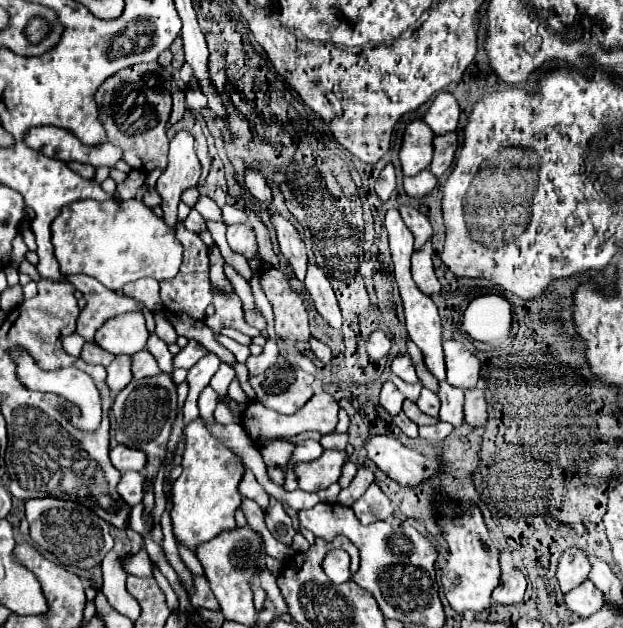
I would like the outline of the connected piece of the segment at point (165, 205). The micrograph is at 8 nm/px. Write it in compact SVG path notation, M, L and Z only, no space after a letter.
M185 129L177 131L169 145L169 165L157 179L155 189L161 195L161 209L165 225L177 223L177 205L185 189L199 183L201 163L193 151L193 135Z

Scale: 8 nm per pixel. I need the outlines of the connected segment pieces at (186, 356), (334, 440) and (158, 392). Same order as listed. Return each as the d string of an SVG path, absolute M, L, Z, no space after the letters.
M191 339L177 355L173 355L173 369L177 369L177 367L191 369L203 355L207 355L207 349L199 341Z
M329 433L321 437L321 445L323 449L341 449L345 451L345 437L339 433Z
M159 373L157 377L133 379L113 401L111 413L115 417L115 439L121 445L141 449L147 453L147 465L143 471L145 489L153 487L157 473L167 457L167 445L171 437L173 423L177 419L177 385L169 373Z

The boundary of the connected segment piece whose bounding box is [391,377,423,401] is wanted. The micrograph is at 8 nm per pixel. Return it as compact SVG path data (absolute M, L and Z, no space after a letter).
M391 377L391 381L395 383L395 387L409 399L409 401L417 401L417 397L419 397L419 391L423 389L423 385L421 383L405 383L405 381L401 381L399 377Z

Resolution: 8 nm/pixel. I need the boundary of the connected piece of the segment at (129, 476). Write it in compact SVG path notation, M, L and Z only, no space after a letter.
M135 471L123 473L121 481L117 483L117 493L121 495L121 499L123 499L129 507L141 503L143 493L145 493L145 491L143 491L143 477L141 477L141 473L135 473Z

